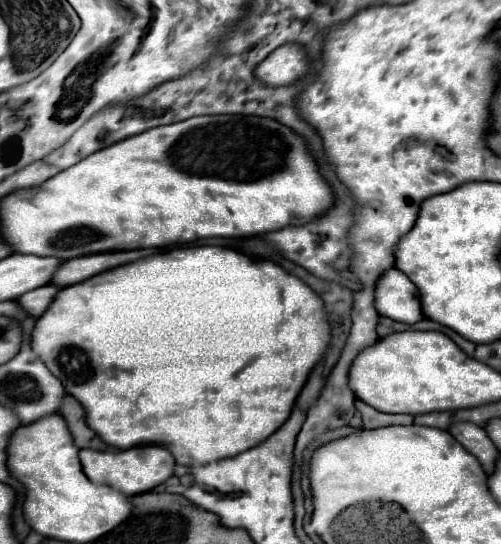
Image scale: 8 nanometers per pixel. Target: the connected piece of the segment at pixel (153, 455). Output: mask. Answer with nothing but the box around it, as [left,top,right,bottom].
[80,446,174,496]

